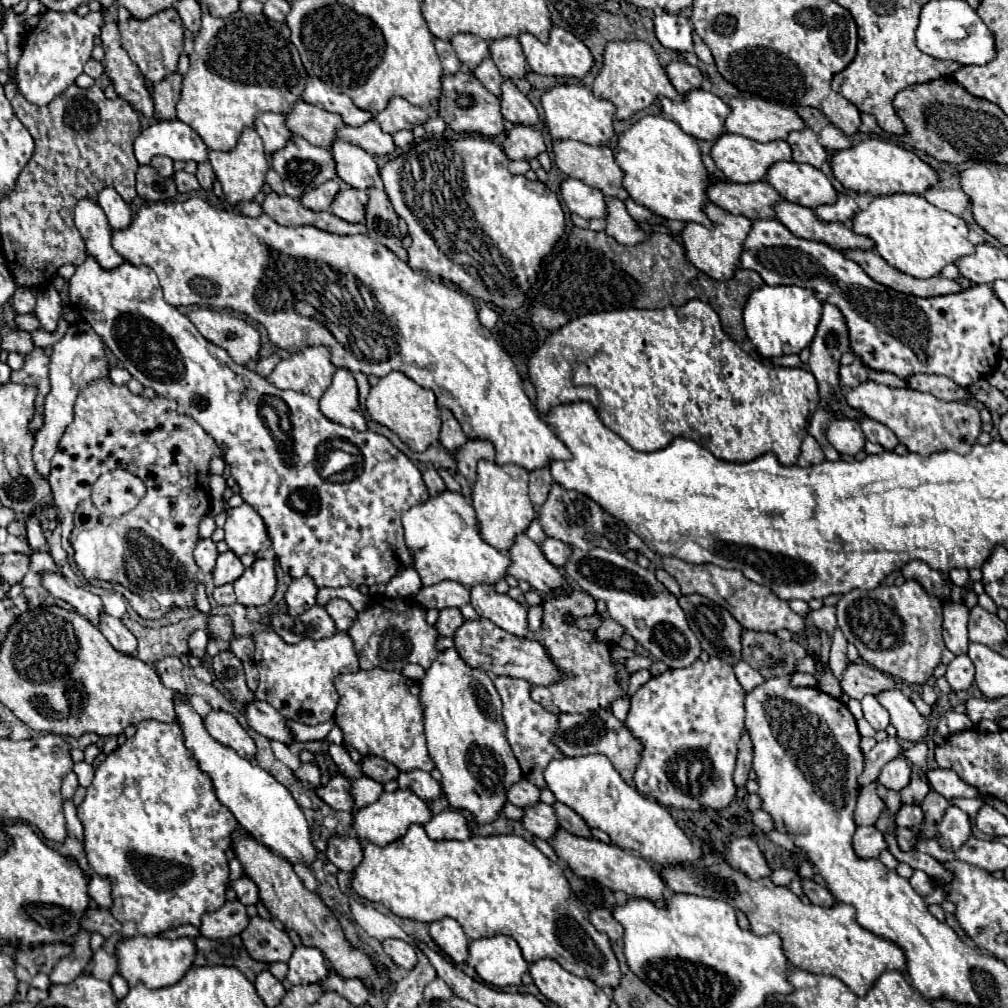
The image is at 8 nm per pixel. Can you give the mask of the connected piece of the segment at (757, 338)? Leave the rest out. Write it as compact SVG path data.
M764 286L754 290L748 298L744 308L744 328L748 338L756 344L758 352L766 358L800 354L800 350L810 346L816 334L820 310L822 302L812 294L812 290L798 286Z

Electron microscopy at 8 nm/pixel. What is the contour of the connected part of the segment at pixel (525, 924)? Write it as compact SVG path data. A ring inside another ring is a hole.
M412 824L406 832L406 840L394 840L388 846L364 844L364 860L354 870L352 888L362 898L384 904L396 916L426 924L448 916L460 922L470 940L506 934L518 942L524 960L530 964L552 958L564 970L590 978L600 988L620 986L620 966L612 952L610 938L590 924L588 910L572 894L562 866L546 858L532 842L520 836L472 836L464 842L436 842L426 836L420 824Z

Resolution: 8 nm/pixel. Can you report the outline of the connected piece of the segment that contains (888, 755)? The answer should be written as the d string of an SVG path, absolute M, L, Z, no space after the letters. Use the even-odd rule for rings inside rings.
M886 738L884 742L878 742L868 754L866 754L866 768L860 776L860 786L866 786L874 782L880 776L880 770L886 762L898 756L898 740L896 738Z

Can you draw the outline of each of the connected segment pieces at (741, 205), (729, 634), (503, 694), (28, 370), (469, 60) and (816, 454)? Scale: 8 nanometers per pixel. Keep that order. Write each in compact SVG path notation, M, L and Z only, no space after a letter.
M718 182L708 188L708 198L716 206L732 212L742 214L750 220L772 220L774 206L782 200L780 194L766 182L752 182L752 184L736 184L736 182Z
M690 594L690 596L682 596L680 598L680 606L682 610L686 612L686 618L688 618L688 624L692 628L692 632L696 634L696 638L700 640L702 644L702 650L706 650L710 656L718 656L720 660L728 662L728 664L738 664L740 658L742 658L742 644L740 644L740 636L742 636L742 626L740 622L734 618L732 620L732 614L718 606L716 602L700 596L700 594Z
M498 676L494 680L494 686L496 686L496 690L504 702L502 714L504 714L504 722L506 722L506 738L508 738L508 744L512 746L512 752L520 764L522 776L528 782L532 782L534 786L538 786L540 790L544 790L546 788L546 782L544 782L546 766L556 758L564 758L564 754L552 742L552 738L558 730L558 714L546 712L538 702L534 702L530 698L532 686L526 680Z
M36 348L32 350L26 358L24 358L24 368L18 372L12 372L12 382L16 384L34 384L40 392L36 398L36 416L30 422L30 430L36 432L40 428L40 414L42 414L42 402L44 396L50 390L50 382L48 382L48 362L50 362L50 350L44 348Z
M456 34L456 38L452 38L450 42L458 54L458 60L468 72L474 72L480 62L490 56L490 44L472 34Z
M812 436L804 438L804 442L802 442L802 452L800 452L800 458L798 458L798 466L804 468L804 466L820 464L820 462L824 462L824 454L822 454L820 444L818 444Z

